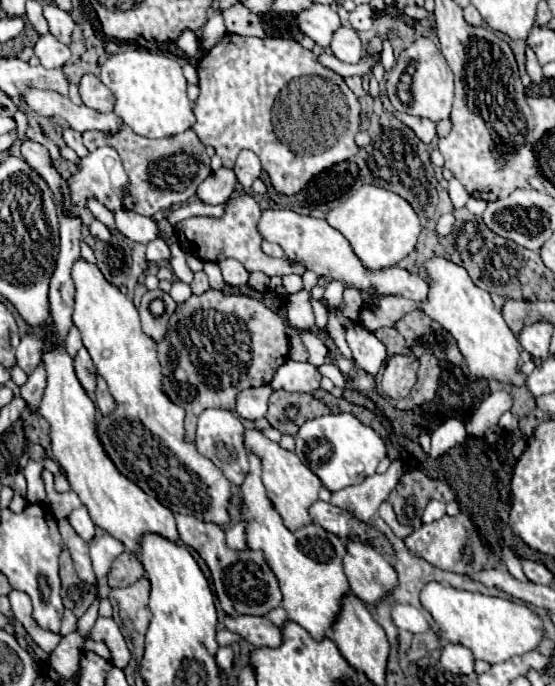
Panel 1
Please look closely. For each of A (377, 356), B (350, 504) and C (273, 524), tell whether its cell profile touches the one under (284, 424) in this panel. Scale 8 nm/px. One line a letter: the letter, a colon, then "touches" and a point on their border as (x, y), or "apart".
A: apart
B: apart
C: apart

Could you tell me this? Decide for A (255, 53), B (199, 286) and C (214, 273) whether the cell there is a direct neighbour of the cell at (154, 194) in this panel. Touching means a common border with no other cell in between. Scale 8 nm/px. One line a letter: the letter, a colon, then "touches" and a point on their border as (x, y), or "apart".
A: touches (198, 137)
B: apart
C: apart

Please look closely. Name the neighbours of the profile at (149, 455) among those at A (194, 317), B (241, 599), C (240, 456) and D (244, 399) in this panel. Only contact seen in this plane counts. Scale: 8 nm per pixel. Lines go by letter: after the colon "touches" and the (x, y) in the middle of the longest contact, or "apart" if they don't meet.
A: touches (169, 398)
B: touches (198, 517)
C: touches (213, 463)
D: apart

